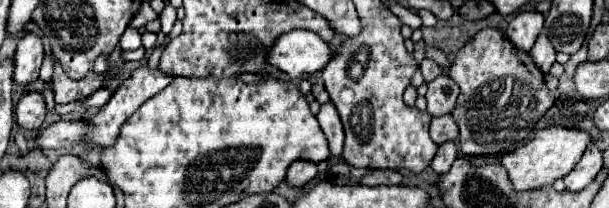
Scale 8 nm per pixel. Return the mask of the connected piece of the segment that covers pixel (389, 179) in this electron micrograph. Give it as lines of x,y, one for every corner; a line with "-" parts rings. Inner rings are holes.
375,170
371,174
365,174
359,184
367,184
367,186
379,186
379,184
403,184
403,176
397,170

